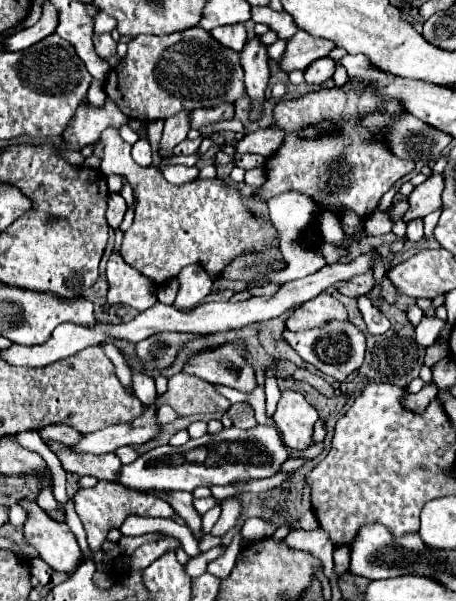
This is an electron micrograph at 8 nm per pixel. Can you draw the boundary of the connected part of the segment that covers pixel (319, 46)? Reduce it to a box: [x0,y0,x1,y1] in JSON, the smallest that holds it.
[281,30,337,70]

